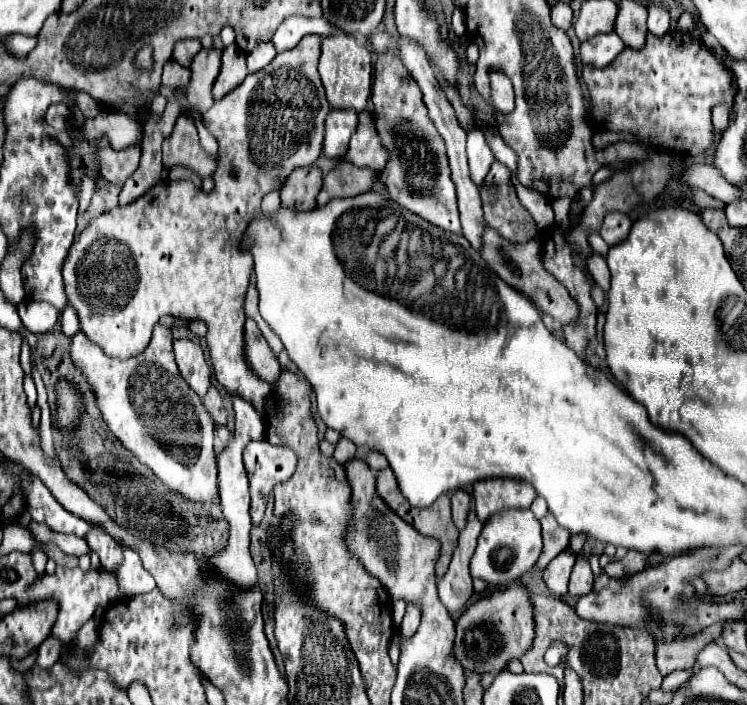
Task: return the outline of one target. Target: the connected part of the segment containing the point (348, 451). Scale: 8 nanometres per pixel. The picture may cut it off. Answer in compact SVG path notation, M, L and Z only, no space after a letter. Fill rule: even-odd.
M340 439L336 443L336 451L334 451L334 459L340 463L340 465L346 465L346 461L350 461L352 457L356 457L358 453L358 447L350 441L350 439Z

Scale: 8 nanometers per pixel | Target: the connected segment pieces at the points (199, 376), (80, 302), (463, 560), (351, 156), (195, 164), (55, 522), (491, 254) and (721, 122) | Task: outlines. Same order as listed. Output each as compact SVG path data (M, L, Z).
M176 339L174 353L176 353L176 363L184 381L198 393L198 397L204 397L210 387L212 371L204 359L202 347L190 339Z
M306 35L302 37L302 41L290 49L290 51L282 51L274 57L274 61L264 67L262 71L258 73L250 73L234 91L230 91L226 97L222 97L220 101L216 101L212 105L212 109L208 113L204 113L202 121L204 121L204 127L208 129L208 133L212 133L220 145L220 151L218 151L218 169L214 173L214 189L210 193L204 193L202 189L196 189L192 181L160 181L156 183L152 189L148 189L142 197L138 197L136 201L132 201L130 205L126 207L116 207L100 217L96 217L80 235L80 239L70 247L70 253L66 257L66 265L64 265L64 283L66 283L66 295L68 295L68 303L78 311L78 317L80 317L80 327L82 331L90 337L90 341L94 341L98 347L102 347L102 351L110 357L118 357L118 359L126 359L126 357L134 357L138 353L142 353L142 349L146 349L146 345L150 343L150 337L152 337L152 329L154 325L158 323L158 319L162 315L172 315L172 317L180 317L180 319L202 319L206 321L208 325L208 335L206 335L206 343L208 343L208 351L210 351L210 361L212 361L212 367L214 367L214 373L216 373L216 379L222 387L226 387L228 391L232 393L238 393L240 397L244 397L246 401L250 401L254 405L254 409L258 413L264 415L266 407L270 405L270 385L266 381L262 381L252 369L248 369L246 365L246 355L244 355L244 321L246 321L246 315L244 315L244 297L246 297L246 289L250 285L250 275L252 275L252 267L254 267L254 261L252 261L252 255L250 251L242 249L240 243L244 239L244 233L248 229L248 225L258 217L260 213L260 201L266 193L270 191L276 191L284 185L286 177L294 171L294 169L300 169L300 167L310 167L316 163L320 151L322 151L322 139L324 139L324 119L330 111L330 105L326 101L326 95L324 95L324 87L322 87L322 81L320 81L320 75L318 75L318 57L320 57L320 39L316 35Z
M474 509L468 513L468 523L458 535L458 545L454 549L450 567L442 579L438 579L438 597L450 613L460 613L468 599L472 597L472 577L470 577L470 559L476 549L476 539L482 531Z
M368 111L360 113L360 121L358 121L358 129L354 133L354 137L350 139L350 149L346 151L346 155L342 157L358 167L368 167L372 171L382 171L386 161L388 161L388 153L382 147L382 141L376 133L374 127L374 115Z
M180 115L174 125L172 135L164 141L164 165L186 165L194 169L200 177L210 177L216 169L216 157L210 157L199 143L194 121Z
M28 477L26 481L22 481L28 493L28 513L32 517L32 521L36 523L44 523L48 525L48 529L58 531L58 533L74 533L74 535L86 535L92 525L82 521L80 517L68 513L66 509L62 509L62 505L58 505L58 501L52 497L52 493L46 489L46 485L42 485L42 481L38 481L38 477Z
M486 227L482 257L488 263L488 267L502 281L506 281L518 293L526 295L540 311L544 311L546 315L550 315L552 319L556 319L562 325L574 323L574 319L578 317L578 305L568 295L568 291L554 277L550 277L550 273L546 273L546 269L542 267L542 249L540 249L540 243L528 241L526 245L512 245L510 241L502 239L494 229Z
M716 105L712 109L712 123L714 123L714 129L716 131L724 131L726 125L728 125L728 117L730 117L730 107L728 105Z

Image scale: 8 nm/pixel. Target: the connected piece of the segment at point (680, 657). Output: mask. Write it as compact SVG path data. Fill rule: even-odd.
M722 623L712 625L710 629L704 629L702 633L694 637L676 637L672 641L662 641L662 637L656 637L656 665L662 675L668 675L676 669L692 669L696 663L698 651L710 643L718 641L722 637Z

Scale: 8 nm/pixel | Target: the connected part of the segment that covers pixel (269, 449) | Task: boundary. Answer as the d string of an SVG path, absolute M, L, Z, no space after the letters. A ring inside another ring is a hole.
M252 441L244 451L244 467L250 479L252 495L252 523L258 525L264 517L266 499L276 483L290 479L290 469L294 473L296 455L286 447L274 447L266 441Z

